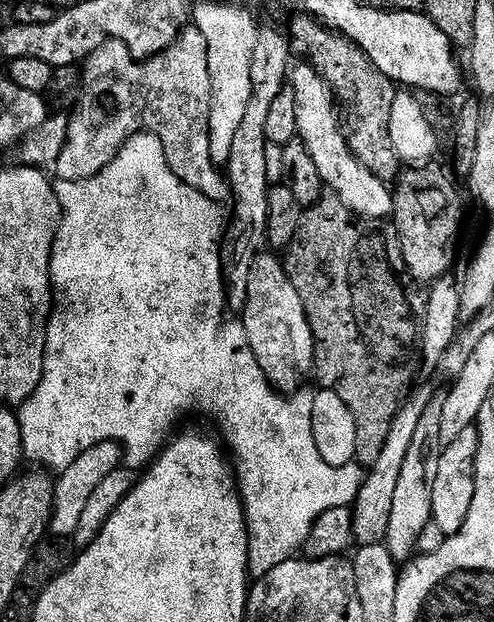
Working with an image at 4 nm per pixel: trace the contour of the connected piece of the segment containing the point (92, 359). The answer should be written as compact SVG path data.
M140 131L122 145L122 149L98 173L98 177L90 177L77 183L55 184L56 195L60 199L60 226L56 229L56 240L52 246L52 317L48 321L46 337L46 353L44 354L44 372L42 381L38 381L38 389L22 404L18 414L22 429L22 445L25 460L40 469L51 469L59 473L65 471L86 449L94 449L94 445L118 443L122 448L123 466L129 469L144 469L164 450L173 434L172 426L183 415L191 411L201 411L209 415L220 426L224 434L223 442L228 442L227 450L236 454L234 474L240 488L240 498L244 501L244 516L248 522L248 574L253 580L266 577L270 569L278 569L287 559L293 558L303 548L306 537L310 537L310 529L322 513L329 509L351 507L356 502L360 487L364 484L365 468L359 465L347 467L331 467L322 461L322 453L318 453L318 445L314 445L312 432L312 414L314 413L314 394L311 390L300 389L291 396L287 403L285 396L277 392L269 383L258 365L255 353L250 349L250 341L246 337L243 322L236 321L224 331L224 311L226 312L226 284L224 270L220 264L220 244L226 230L226 215L221 204L210 201L202 193L190 189L174 173L168 163L166 149L157 135L149 131Z

